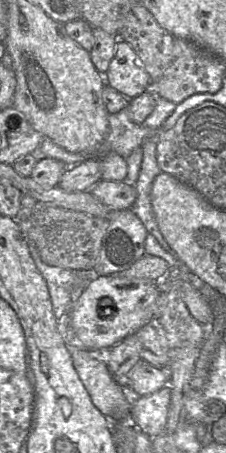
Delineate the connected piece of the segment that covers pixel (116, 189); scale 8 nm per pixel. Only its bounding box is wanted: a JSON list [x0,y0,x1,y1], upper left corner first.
[88,180,137,210]

